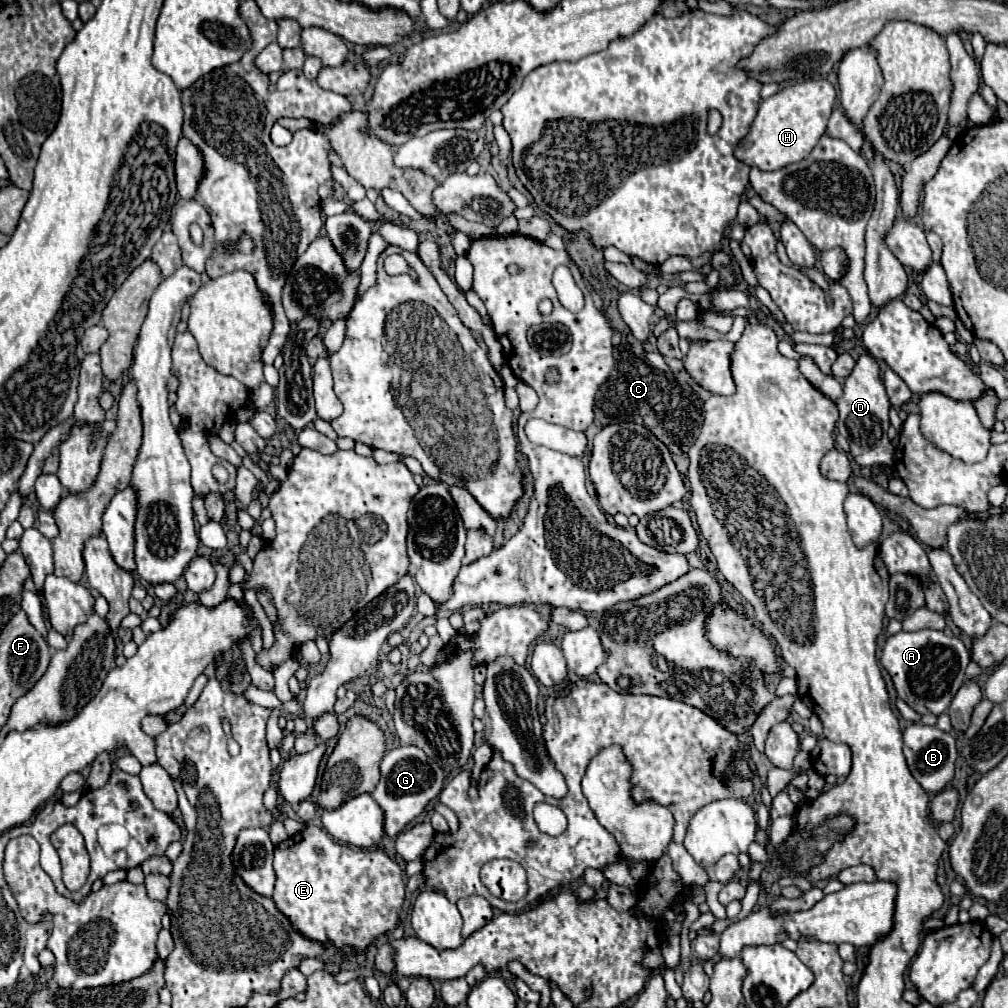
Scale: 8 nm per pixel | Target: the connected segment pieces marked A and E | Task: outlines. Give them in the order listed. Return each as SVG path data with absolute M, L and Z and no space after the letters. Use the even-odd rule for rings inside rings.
M940 630L898 632L882 648L882 664L894 680L898 696L918 714L942 714L964 682L970 654L958 636L946 636Z
M310 824L276 846L274 870L278 880L272 900L278 910L282 910L282 914L294 922L294 928L302 930L302 934L318 942L326 942L326 946L332 944L334 948L344 950L344 954L370 946L378 936L398 924L400 908L404 904L404 872L390 856L386 856L382 848L356 850L336 842L322 828Z

